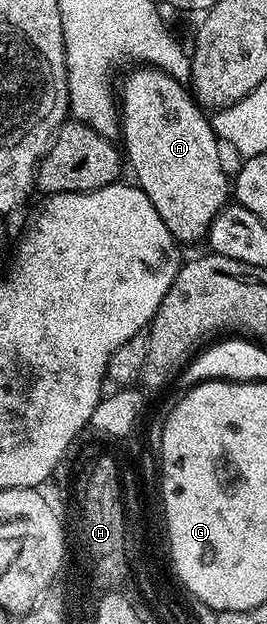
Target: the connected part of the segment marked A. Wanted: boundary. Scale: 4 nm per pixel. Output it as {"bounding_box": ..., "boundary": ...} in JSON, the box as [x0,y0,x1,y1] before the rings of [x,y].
{"bounding_box":[121,65,229,245],"boundary":[[[139,65],[134,70],[135,73],[131,74],[124,83],[122,80],[121,83],[121,140],[123,139],[121,147],[125,152],[129,171],[131,167],[132,173],[135,174],[134,182],[145,193],[145,197],[149,197],[149,201],[153,201],[153,209],[157,209],[161,221],[165,221],[165,229],[169,229],[169,233],[173,233],[176,243],[186,245],[186,243],[195,243],[198,239],[200,241],[206,240],[211,222],[215,220],[217,213],[222,211],[229,203],[229,175],[223,172],[223,159],[219,156],[221,140],[215,135],[212,120],[205,114],[204,108],[196,103],[194,94],[180,80],[175,79],[167,71],[160,71],[158,68],[149,65]]]}

